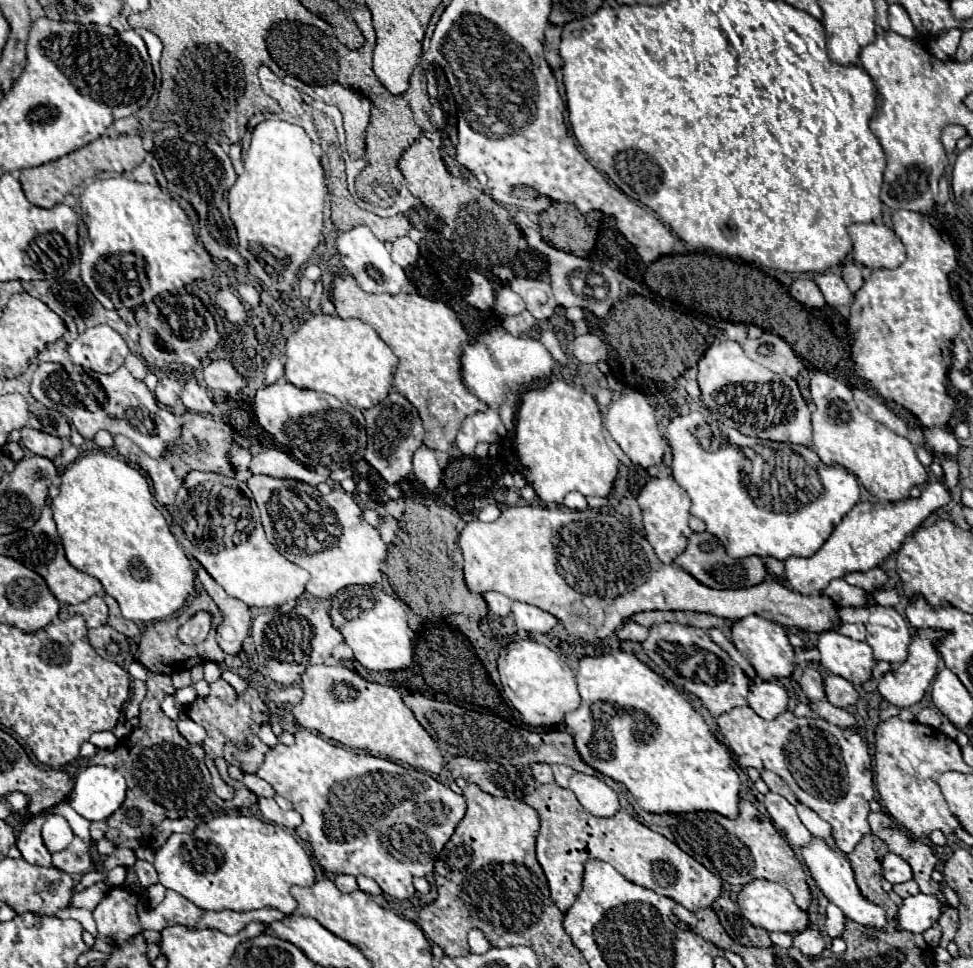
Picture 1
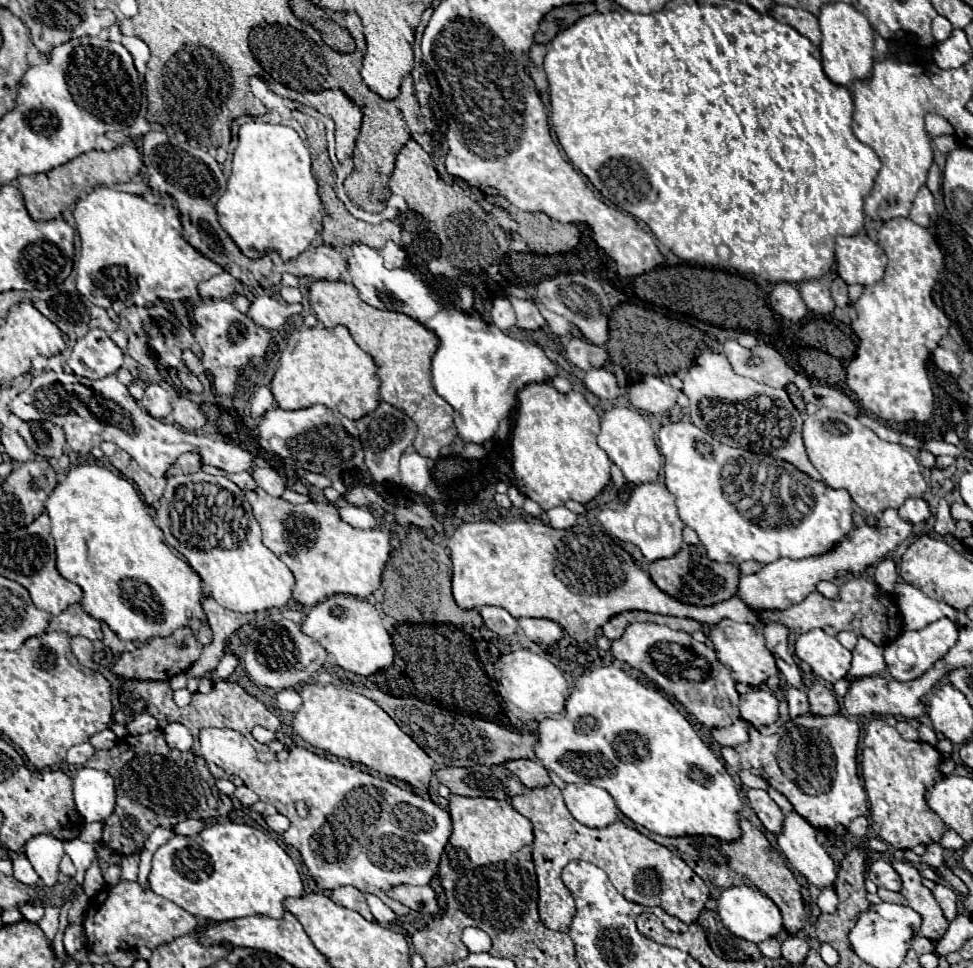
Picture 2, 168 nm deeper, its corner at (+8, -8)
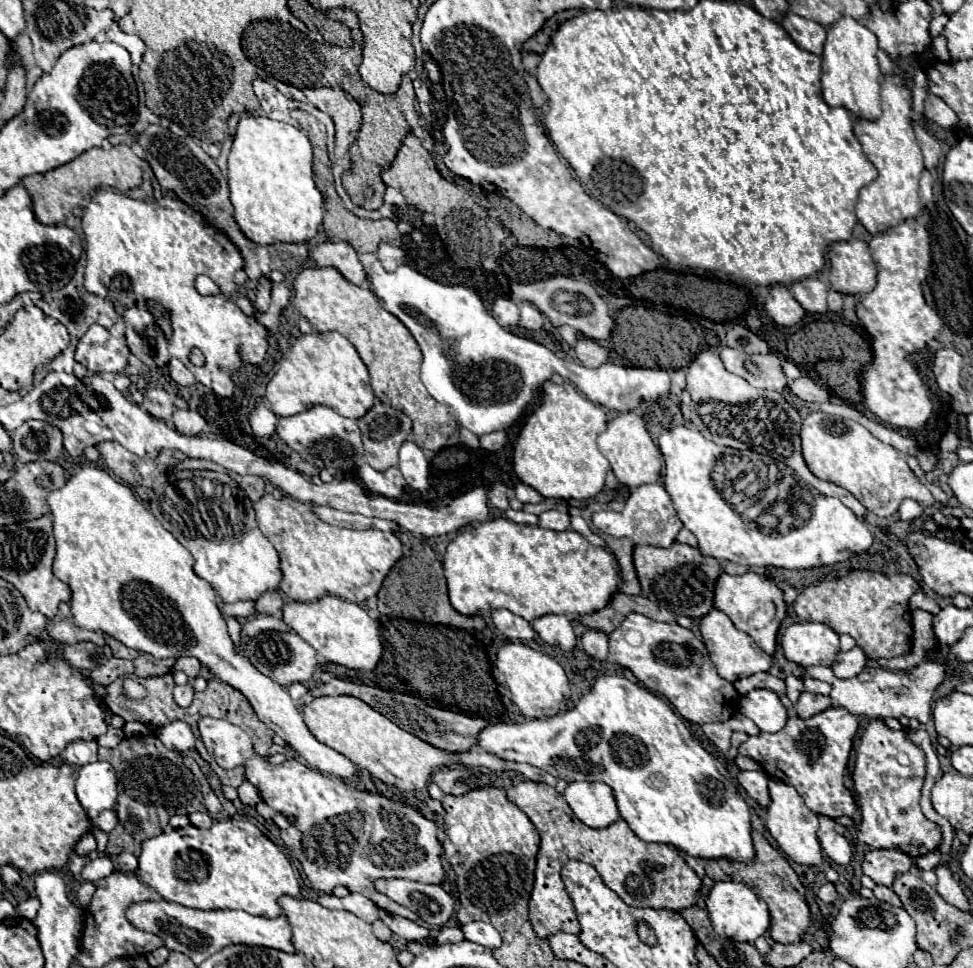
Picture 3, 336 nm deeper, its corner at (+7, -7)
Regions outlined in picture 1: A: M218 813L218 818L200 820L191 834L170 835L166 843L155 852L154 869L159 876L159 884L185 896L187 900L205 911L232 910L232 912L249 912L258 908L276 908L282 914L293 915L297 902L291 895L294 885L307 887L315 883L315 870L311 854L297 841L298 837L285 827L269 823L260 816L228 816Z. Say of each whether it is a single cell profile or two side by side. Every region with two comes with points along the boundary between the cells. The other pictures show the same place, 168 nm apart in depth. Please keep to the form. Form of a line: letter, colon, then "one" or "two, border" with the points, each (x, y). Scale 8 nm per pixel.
A: one

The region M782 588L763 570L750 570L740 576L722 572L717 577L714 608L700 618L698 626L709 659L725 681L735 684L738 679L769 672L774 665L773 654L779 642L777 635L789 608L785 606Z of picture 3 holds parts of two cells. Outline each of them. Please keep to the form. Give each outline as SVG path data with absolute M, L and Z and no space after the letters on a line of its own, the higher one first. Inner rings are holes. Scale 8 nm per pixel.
M750 570L745 575L734 576L720 573L713 591L713 607L731 619L735 628L747 633L753 641L773 657L779 639L781 622L786 617L788 606L783 600L782 586L764 574L763 570Z
M713 608L707 615L700 618L699 631L701 640L705 644L709 659L717 669L719 676L735 684L736 680L749 677L761 672L769 672L774 665L773 657L763 651L751 636L735 628L731 619L719 609Z

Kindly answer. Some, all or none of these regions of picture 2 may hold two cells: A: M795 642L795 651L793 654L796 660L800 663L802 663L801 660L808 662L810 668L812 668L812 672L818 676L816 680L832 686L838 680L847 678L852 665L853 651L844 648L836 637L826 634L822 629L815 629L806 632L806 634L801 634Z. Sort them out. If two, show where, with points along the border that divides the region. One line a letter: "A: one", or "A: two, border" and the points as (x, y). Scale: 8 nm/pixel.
A: one

